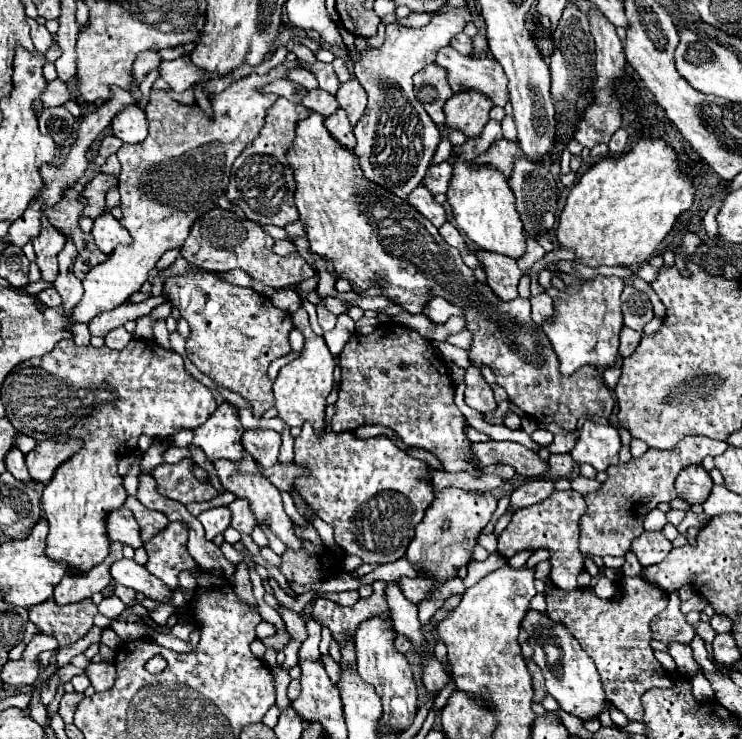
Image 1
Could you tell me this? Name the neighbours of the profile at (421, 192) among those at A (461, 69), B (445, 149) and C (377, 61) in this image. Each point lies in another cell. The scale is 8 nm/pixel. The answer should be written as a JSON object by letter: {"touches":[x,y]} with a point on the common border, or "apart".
{"A":"apart","B":"apart","C":{"touches":[413,190]}}

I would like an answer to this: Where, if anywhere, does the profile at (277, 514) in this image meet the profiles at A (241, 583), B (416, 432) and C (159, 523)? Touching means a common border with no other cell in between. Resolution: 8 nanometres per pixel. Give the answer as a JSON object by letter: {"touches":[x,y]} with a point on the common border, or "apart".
{"A":"apart","B":"apart","C":"apart"}

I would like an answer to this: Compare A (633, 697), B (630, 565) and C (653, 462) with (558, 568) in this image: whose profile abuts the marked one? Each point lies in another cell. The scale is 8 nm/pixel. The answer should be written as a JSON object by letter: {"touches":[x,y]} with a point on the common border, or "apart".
{"A":{"touches":[564,589]},"B":"apart","C":{"touches":[578,526]}}

